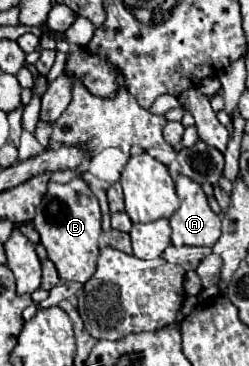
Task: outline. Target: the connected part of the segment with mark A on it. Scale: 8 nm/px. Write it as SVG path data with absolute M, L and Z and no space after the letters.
M183 175L175 179L175 189L181 205L169 219L173 229L171 243L175 247L213 247L221 237L221 217L211 211L203 189Z

